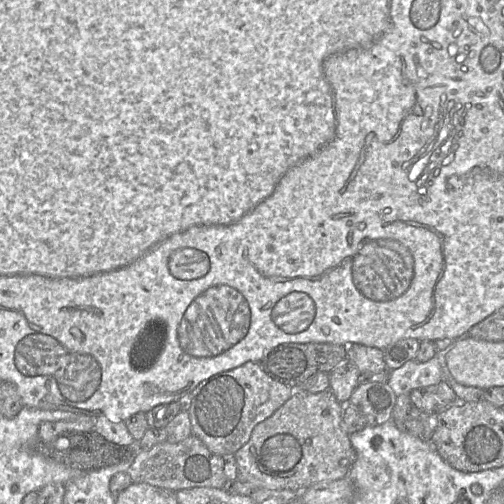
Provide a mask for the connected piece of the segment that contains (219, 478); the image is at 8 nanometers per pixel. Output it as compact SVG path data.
M193 434L178 443L166 440L150 449L140 449L127 472L134 483L147 483L174 493L195 487L223 488L227 481L223 457L212 453Z

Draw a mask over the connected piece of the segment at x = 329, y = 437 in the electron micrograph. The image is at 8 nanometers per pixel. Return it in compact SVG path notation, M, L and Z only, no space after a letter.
M295 389L281 407L254 427L249 440L235 452L237 479L254 489L289 489L300 493L319 482L347 477L356 461L356 452L343 428L343 407L330 389L319 393Z

